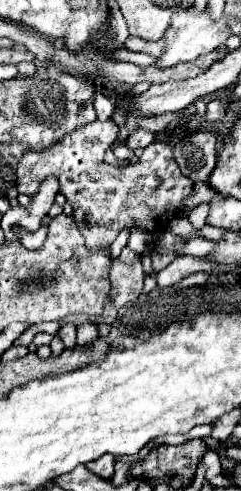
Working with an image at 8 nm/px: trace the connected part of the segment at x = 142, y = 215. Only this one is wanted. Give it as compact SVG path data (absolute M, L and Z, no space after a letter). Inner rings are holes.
M110 119L108 121L88 123L88 125L80 127L80 129L76 129L72 135L62 137L62 141L58 141L58 145L52 145L44 153L28 151L20 159L18 169L16 169L16 177L18 177L16 189L18 189L18 193L30 195L30 197L38 191L40 183L46 177L58 177L60 193L74 207L74 223L80 227L80 233L84 235L86 247L90 251L106 249L118 237L118 233L124 227L129 231L131 231L132 227L138 227L142 231L154 235L158 231L157 225L160 225L160 229L164 229L170 219L174 219L180 211L186 209L186 199L194 191L194 183L190 181L190 177L182 175L182 171L178 169L173 156L173 147L168 142L154 141L154 143L150 143L144 149L139 161L134 165L130 163L126 167L114 167L114 165L104 163L102 155L104 155L104 151L108 147L112 147L116 143L118 131L120 131L120 127Z

